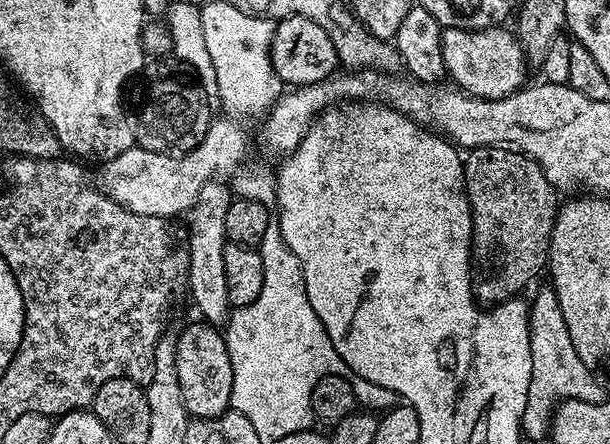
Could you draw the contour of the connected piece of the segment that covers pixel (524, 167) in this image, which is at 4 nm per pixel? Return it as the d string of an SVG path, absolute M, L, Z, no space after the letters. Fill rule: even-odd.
M472 148L466 153L463 165L463 177L467 183L467 197L471 203L471 286L475 294L475 299L480 305L490 306L493 304L506 304L508 300L518 297L519 292L535 275L541 273L547 267L547 251L551 245L551 231L555 225L555 213L557 203L555 196L557 189L545 178L541 166L537 162L530 160L528 156L522 156L520 152L515 152L511 148Z

